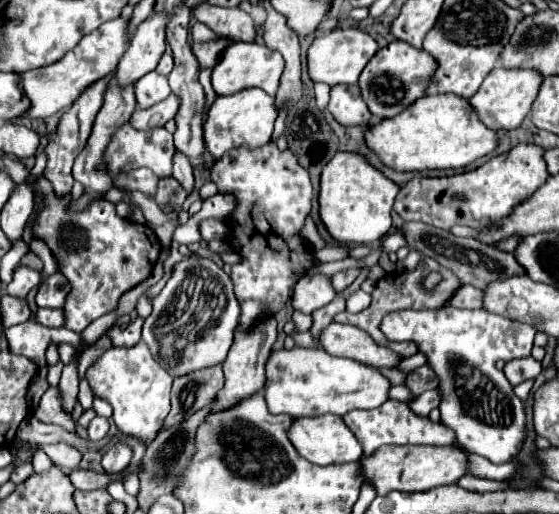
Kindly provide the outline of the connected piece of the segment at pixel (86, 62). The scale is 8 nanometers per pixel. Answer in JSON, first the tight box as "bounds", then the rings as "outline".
{"bounds":[23,17,131,119],"outline":[[[117,17],[107,23],[103,23],[97,31],[85,35],[75,49],[71,49],[63,59],[49,67],[41,67],[35,71],[23,73],[23,89],[27,97],[31,99],[31,109],[27,113],[29,119],[37,117],[49,117],[61,109],[67,109],[75,103],[75,99],[91,87],[91,83],[107,77],[109,73],[115,71],[121,55],[127,51],[131,41],[129,33],[129,19]]]}

